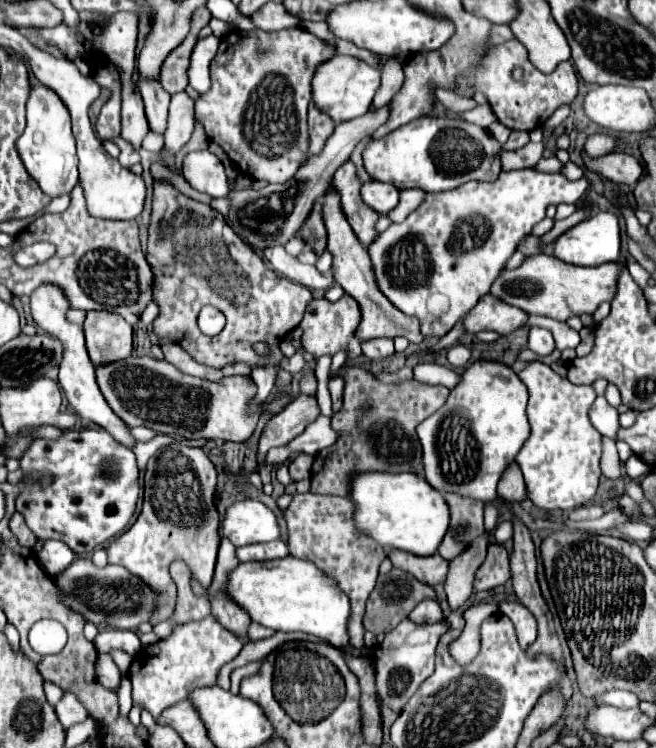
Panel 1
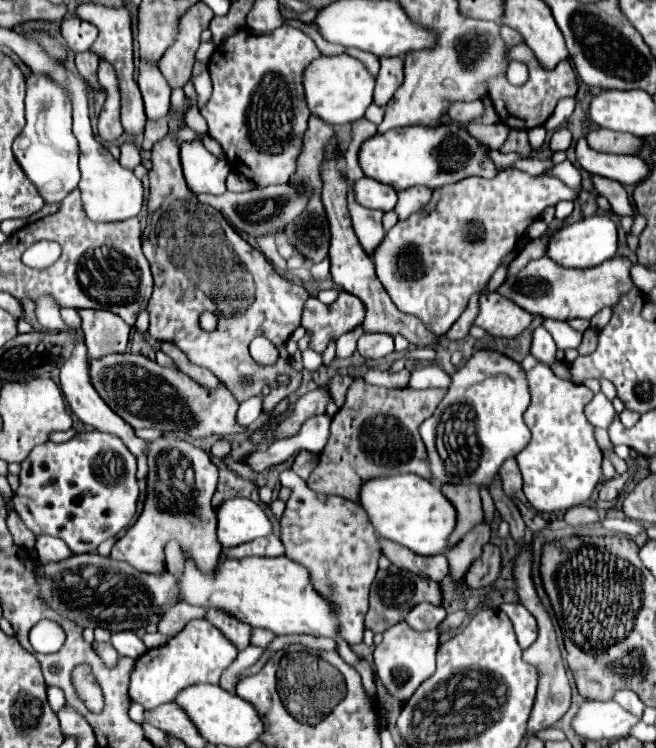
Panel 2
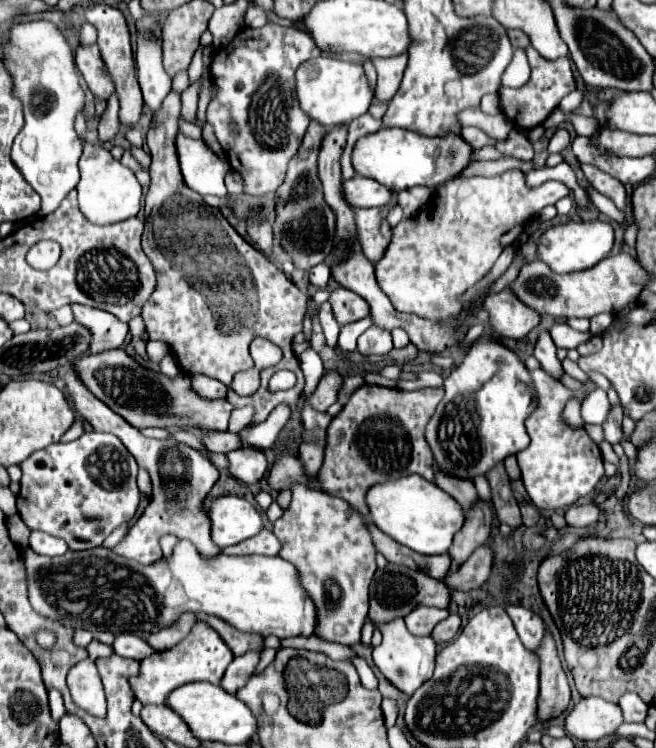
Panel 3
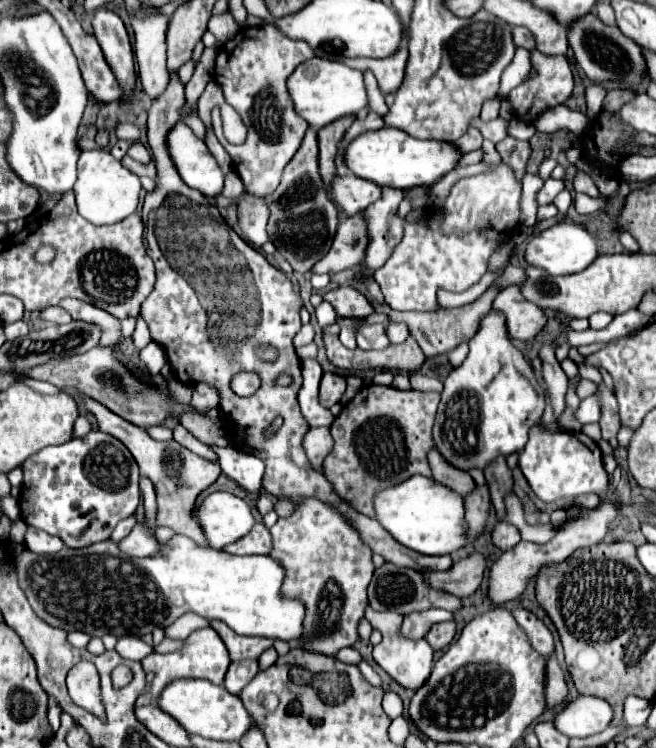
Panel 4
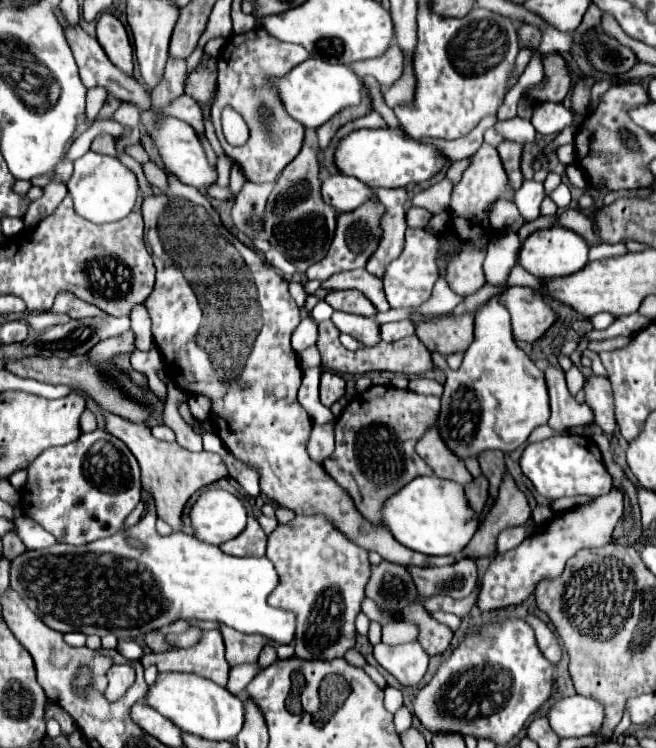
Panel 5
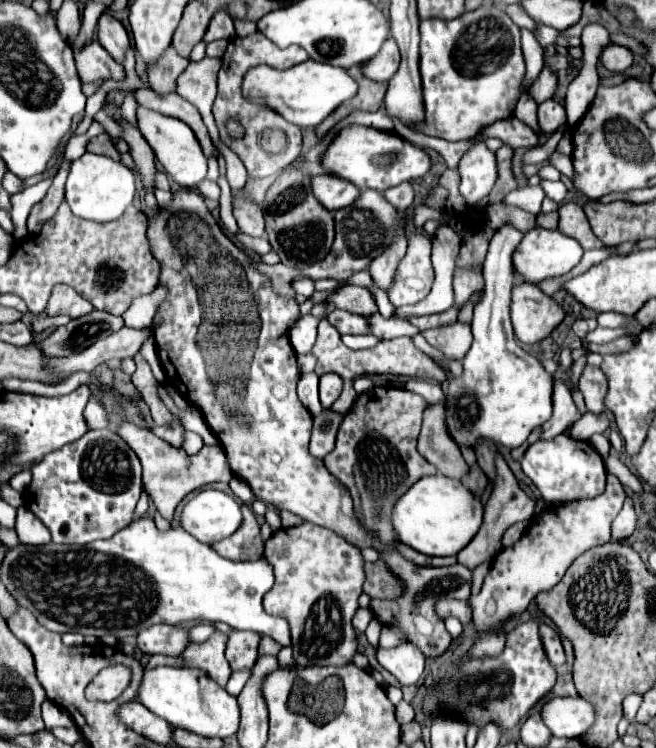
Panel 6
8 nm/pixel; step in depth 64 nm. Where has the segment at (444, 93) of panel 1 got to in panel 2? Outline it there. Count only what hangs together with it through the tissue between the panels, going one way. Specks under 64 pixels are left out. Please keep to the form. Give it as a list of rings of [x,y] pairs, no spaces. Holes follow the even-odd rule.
[[[474,100],[474,102],[454,102],[450,104],[448,108],[448,116],[458,122],[458,124],[468,124],[474,116],[478,116],[482,112],[484,104],[480,100]]]

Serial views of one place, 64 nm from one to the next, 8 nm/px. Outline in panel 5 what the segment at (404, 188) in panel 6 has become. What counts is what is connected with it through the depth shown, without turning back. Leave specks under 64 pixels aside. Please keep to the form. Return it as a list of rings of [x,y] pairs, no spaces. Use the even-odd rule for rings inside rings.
[[[378,188],[377,199],[384,206],[384,216],[380,218],[380,244],[374,250],[374,256],[368,260],[366,270],[374,276],[382,276],[386,266],[400,256],[404,248],[404,230],[406,230],[406,204],[408,194],[404,188]]]

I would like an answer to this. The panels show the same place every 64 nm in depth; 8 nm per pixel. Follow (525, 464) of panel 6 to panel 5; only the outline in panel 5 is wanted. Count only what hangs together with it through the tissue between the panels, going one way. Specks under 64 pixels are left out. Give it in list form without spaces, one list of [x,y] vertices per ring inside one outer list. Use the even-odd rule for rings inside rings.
[[[560,434],[540,442],[530,442],[520,458],[520,468],[524,476],[534,484],[540,496],[548,500],[558,500],[564,496],[586,494],[598,498],[612,488],[612,476],[606,472],[602,454],[598,446],[586,436]]]

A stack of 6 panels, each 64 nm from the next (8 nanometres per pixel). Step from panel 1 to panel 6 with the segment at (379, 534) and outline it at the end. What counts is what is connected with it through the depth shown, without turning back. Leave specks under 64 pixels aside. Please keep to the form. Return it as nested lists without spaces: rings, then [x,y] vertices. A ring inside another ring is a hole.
[[[442,474],[424,476],[412,484],[392,508],[392,524],[398,540],[428,556],[454,556],[478,532],[482,524],[482,504],[476,500],[460,480]]]

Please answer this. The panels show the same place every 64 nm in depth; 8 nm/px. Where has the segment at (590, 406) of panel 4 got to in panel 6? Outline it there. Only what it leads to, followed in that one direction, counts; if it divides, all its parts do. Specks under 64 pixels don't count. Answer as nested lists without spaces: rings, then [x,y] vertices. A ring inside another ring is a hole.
[[[554,378],[554,388],[552,388],[552,404],[554,404],[554,412],[552,418],[542,424],[542,440],[550,440],[558,434],[562,434],[568,426],[572,426],[574,422],[578,422],[584,414],[576,408],[572,394],[566,386],[564,380]]]

